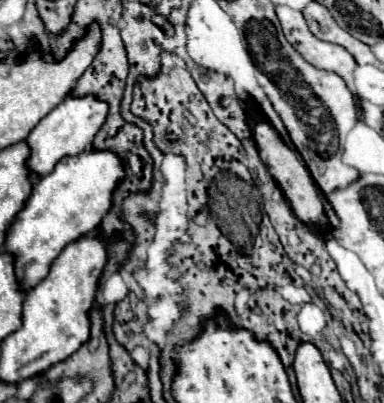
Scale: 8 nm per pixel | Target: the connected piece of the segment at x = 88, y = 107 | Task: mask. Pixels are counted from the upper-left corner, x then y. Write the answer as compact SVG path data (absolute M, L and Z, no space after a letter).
M66 97L58 107L54 107L26 137L26 143L30 147L30 157L26 161L26 169L32 177L44 177L48 175L56 163L68 155L78 155L86 147L92 145L94 135L102 127L102 121L106 121L108 105L104 101L94 101L94 97Z

